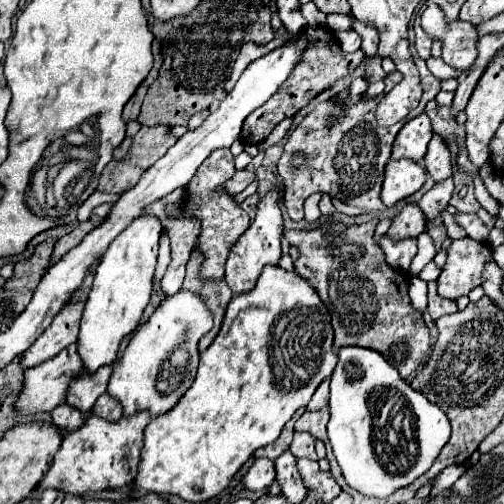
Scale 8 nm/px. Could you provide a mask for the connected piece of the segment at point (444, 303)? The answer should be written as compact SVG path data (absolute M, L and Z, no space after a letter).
M435 281L427 283L427 287L429 287L429 291L427 291L427 297L429 297L427 311L429 311L429 315L431 315L433 321L437 321L443 315L451 315L451 313L457 311L457 303L455 301L447 301L447 299L441 299L437 295L437 283Z

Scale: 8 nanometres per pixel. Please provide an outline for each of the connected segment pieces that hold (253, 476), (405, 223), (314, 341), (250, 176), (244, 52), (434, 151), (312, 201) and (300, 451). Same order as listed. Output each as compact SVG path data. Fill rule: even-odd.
M257 459L249 473L243 477L247 489L265 491L275 481L275 465L271 459Z
M409 203L403 207L403 211L391 221L391 227L387 231L387 237L391 237L393 241L401 241L407 237L417 237L419 233L425 231L425 217L423 211L419 209L419 205Z
M273 265L265 267L253 291L231 299L221 331L211 347L201 353L197 377L187 393L171 411L151 419L145 427L145 441L131 497L159 493L179 495L193 503L213 499L229 485L233 475L259 447L265 447L279 437L283 425L299 407L309 403L319 383L333 373L335 365L333 327L315 289L311 289L297 273Z
M235 171L235 175L223 185L223 191L229 193L229 195L237 195L253 181L255 181L255 173L253 171Z
M277 37L277 39L273 39L265 45L258 45L253 42L247 42L241 45L239 57L237 57L237 61L235 61L235 65L233 65L233 73L231 73L231 77L227 79L227 83L225 83L225 91L229 93L229 91L233 89L233 85L235 85L237 79L241 77L243 69L247 69L247 65L249 65L253 59L259 59L259 55L267 55L271 49L277 49L277 47L281 45L279 39L281 39L281 37Z
M433 135L433 139L429 141L429 149L423 163L435 183L451 177L451 155L445 141L439 135Z
M311 195L307 201L305 201L305 221L307 223L313 223L313 221L317 221L319 217L321 217L321 211L319 211L319 199L321 199L321 195Z
M294 432L291 451L295 453L295 457L305 457L305 459L317 461L317 453L315 453L315 437L309 435L307 432Z

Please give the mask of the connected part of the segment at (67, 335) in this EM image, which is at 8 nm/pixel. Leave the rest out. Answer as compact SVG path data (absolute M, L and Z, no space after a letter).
M83 303L65 305L53 319L53 323L39 335L39 339L23 353L21 367L29 369L47 359L53 359L67 345L77 341L79 321L83 313Z

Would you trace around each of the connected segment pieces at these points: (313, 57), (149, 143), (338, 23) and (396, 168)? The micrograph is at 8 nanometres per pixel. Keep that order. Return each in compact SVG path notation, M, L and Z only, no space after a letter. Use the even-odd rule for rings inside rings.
M307 26L303 33L307 36L308 45L299 65L295 65L295 69L291 71L291 77L287 77L287 81L283 81L283 85L275 91L275 95L271 95L271 99L267 103L263 103L259 109L255 109L245 119L243 129L241 129L241 137L239 137L241 143L245 143L245 145L247 143L261 143L283 119L299 113L313 97L327 91L339 78L351 75L361 65L363 53L361 51L343 53L337 39L336 43L334 42L334 34L325 26Z
M167 125L142 126L133 139L129 157L125 161L111 161L103 169L97 189L105 193L125 193L175 141L177 137L169 133Z
M327 15L327 27L331 31L345 31L351 29L351 23L345 15Z
M391 159L385 167L385 181L381 191L381 201L387 207L393 207L395 203L411 197L417 193L425 183L425 169L419 167L415 161L409 159Z

